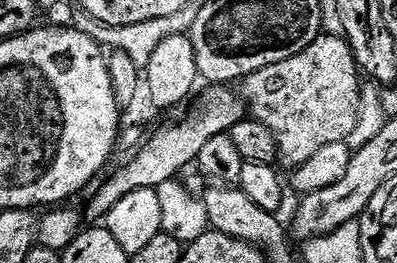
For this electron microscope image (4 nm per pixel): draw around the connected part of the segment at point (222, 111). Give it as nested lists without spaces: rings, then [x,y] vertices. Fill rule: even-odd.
[[[214,84],[209,89],[210,91],[195,104],[194,111],[179,126],[160,127],[151,138],[147,137],[142,145],[134,151],[134,156],[129,162],[121,163],[117,167],[119,170],[95,192],[94,199],[90,202],[90,207],[85,207],[84,214],[87,219],[105,219],[106,214],[112,212],[112,208],[116,208],[116,204],[120,204],[120,200],[124,200],[124,196],[129,196],[129,194],[137,190],[156,190],[157,186],[163,184],[165,181],[177,179],[185,166],[193,167],[197,163],[200,156],[200,148],[204,148],[204,144],[208,144],[208,140],[212,140],[212,136],[229,134],[230,129],[235,124],[247,117],[248,107],[237,89],[231,88],[226,84]]]

